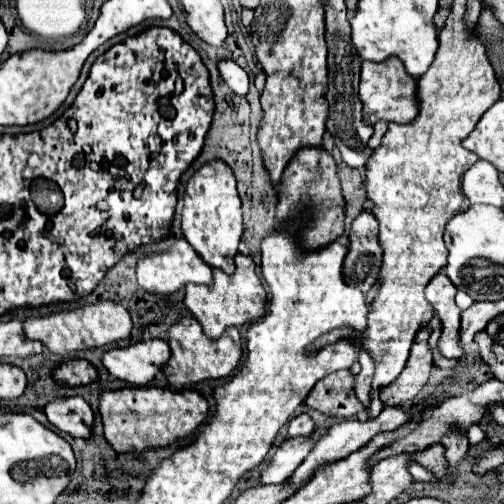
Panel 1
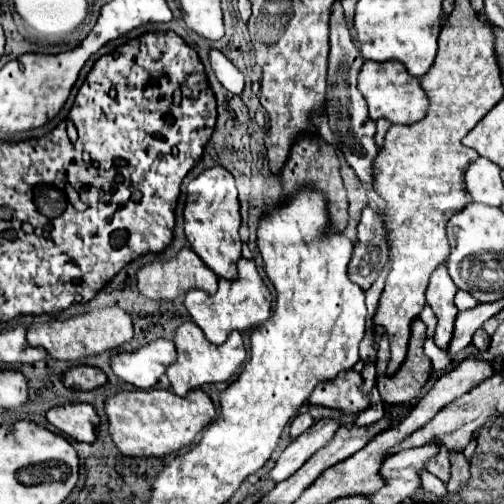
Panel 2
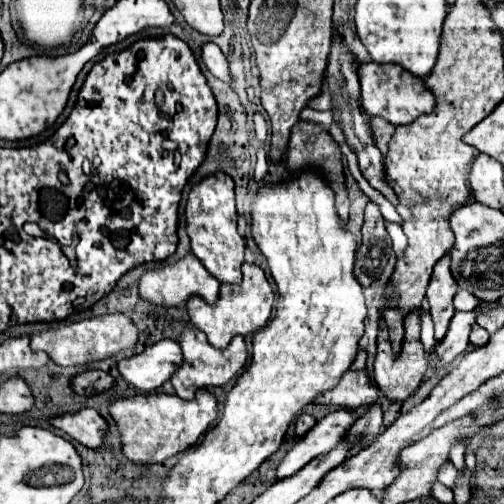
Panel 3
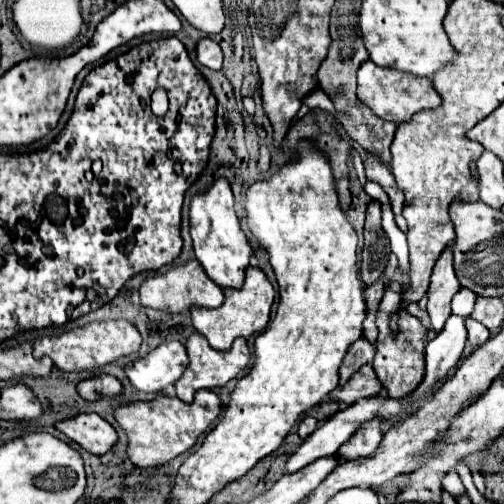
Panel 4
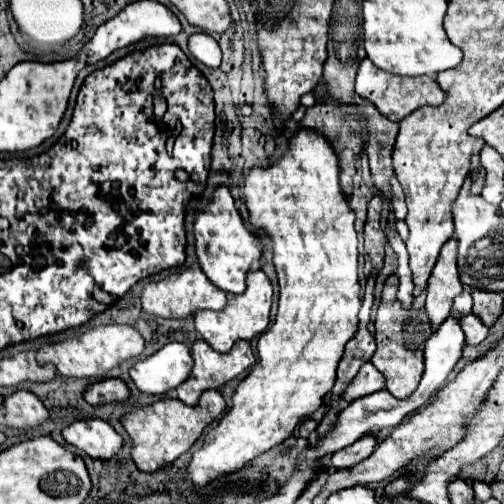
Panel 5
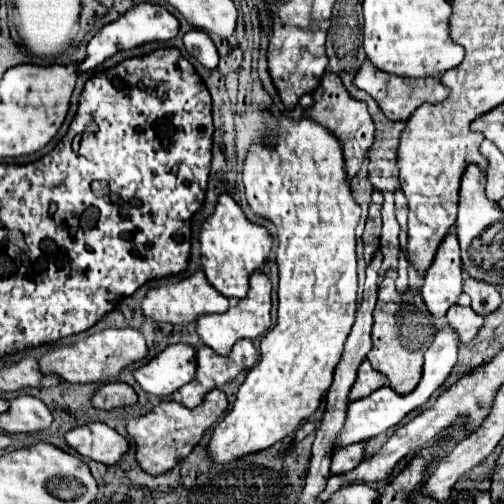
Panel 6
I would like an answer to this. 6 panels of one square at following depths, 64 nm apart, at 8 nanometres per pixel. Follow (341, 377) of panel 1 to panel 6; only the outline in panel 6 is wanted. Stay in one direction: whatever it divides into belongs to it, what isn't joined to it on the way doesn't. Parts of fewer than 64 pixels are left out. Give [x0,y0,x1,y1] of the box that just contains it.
[350,360,388,400]

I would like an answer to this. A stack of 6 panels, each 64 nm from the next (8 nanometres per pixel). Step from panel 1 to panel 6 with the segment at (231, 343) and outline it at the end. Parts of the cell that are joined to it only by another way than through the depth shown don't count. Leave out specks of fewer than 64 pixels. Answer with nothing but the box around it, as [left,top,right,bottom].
[180,340,258,408]

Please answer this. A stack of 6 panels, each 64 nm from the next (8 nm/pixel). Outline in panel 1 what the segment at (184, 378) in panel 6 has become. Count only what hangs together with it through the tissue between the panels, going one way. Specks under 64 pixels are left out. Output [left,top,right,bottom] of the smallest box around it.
[102,340,170,386]

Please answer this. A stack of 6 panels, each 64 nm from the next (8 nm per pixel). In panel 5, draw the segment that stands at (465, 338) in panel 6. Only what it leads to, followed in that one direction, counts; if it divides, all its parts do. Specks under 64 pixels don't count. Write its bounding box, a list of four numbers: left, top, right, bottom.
[450,312,488,344]

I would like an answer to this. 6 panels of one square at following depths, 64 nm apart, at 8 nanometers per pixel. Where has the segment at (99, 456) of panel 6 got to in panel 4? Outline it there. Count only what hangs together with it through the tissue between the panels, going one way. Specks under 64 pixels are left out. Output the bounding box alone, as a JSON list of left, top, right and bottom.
[56,414,118,456]

